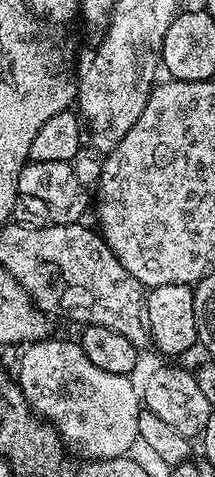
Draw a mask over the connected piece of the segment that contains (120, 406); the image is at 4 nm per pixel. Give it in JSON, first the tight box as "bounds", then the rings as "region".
{"bounds":[18,340,142,461],"region":[[[75,340],[72,341],[31,342],[20,357],[20,377],[18,384],[28,405],[37,417],[48,422],[57,434],[79,456],[84,459],[101,461],[110,457],[123,457],[131,454],[132,444],[138,441],[138,415],[142,411],[142,397],[138,385],[132,382],[131,376],[110,375],[110,371],[101,371],[94,367]]]}

